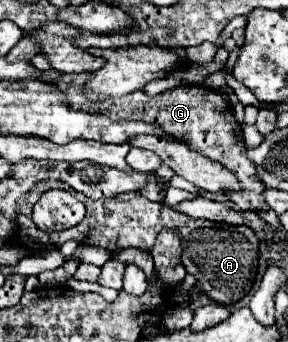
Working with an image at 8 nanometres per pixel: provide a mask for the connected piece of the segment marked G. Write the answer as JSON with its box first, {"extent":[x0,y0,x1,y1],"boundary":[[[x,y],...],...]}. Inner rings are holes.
{"extent":[54,73,268,211],"boundary":[[[70,73],[70,75],[60,75],[54,81],[54,87],[58,87],[64,95],[66,95],[66,103],[72,109],[80,109],[86,113],[104,113],[108,115],[112,121],[146,121],[146,123],[154,123],[160,125],[164,129],[164,133],[176,137],[178,141],[182,141],[184,145],[188,145],[188,149],[192,149],[194,153],[210,159],[210,161],[218,161],[222,167],[226,167],[228,171],[232,171],[236,175],[236,179],[240,181],[240,191],[226,191],[228,201],[232,201],[240,211],[260,211],[266,209],[268,205],[264,205],[264,201],[260,201],[260,193],[266,189],[262,185],[262,181],[256,177],[256,167],[252,165],[252,161],[246,157],[246,145],[242,139],[242,127],[234,117],[232,105],[228,101],[224,101],[224,97],[212,89],[206,89],[202,85],[182,85],[170,91],[164,91],[156,97],[148,97],[144,91],[132,91],[120,99],[106,99],[102,103],[90,103],[84,97],[84,81],[90,77],[90,73]]]}

